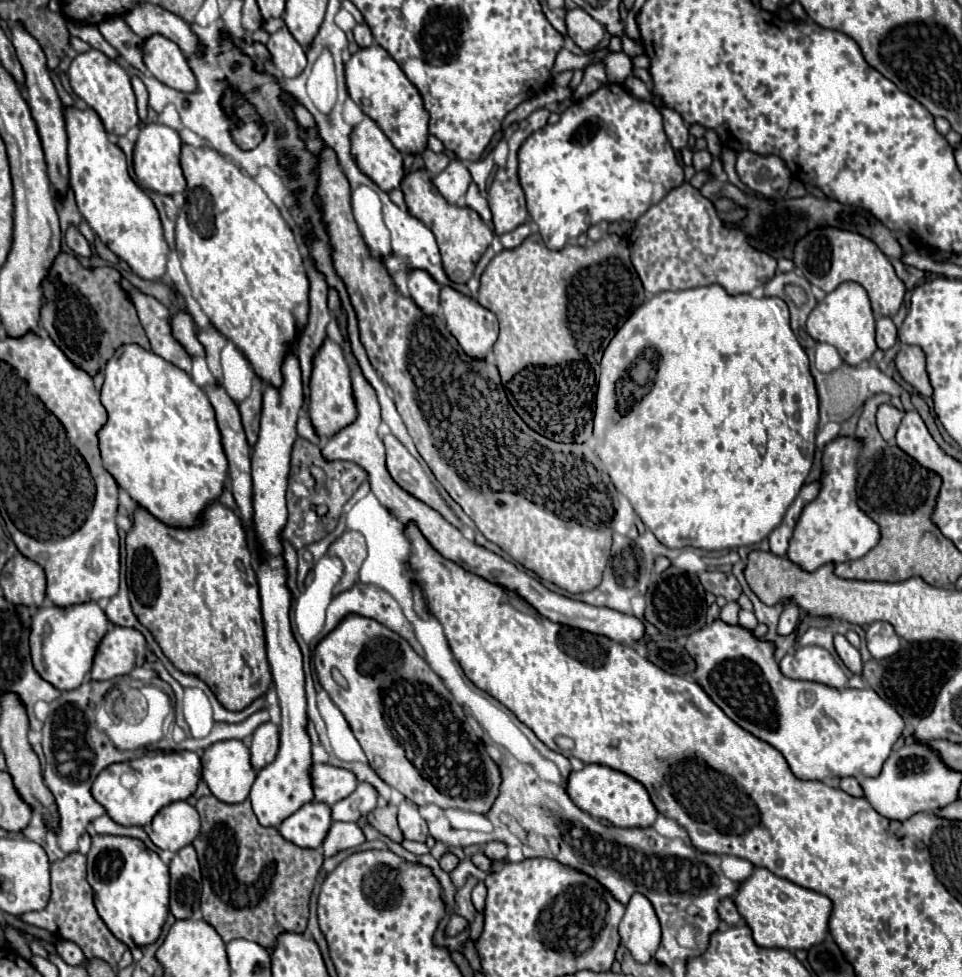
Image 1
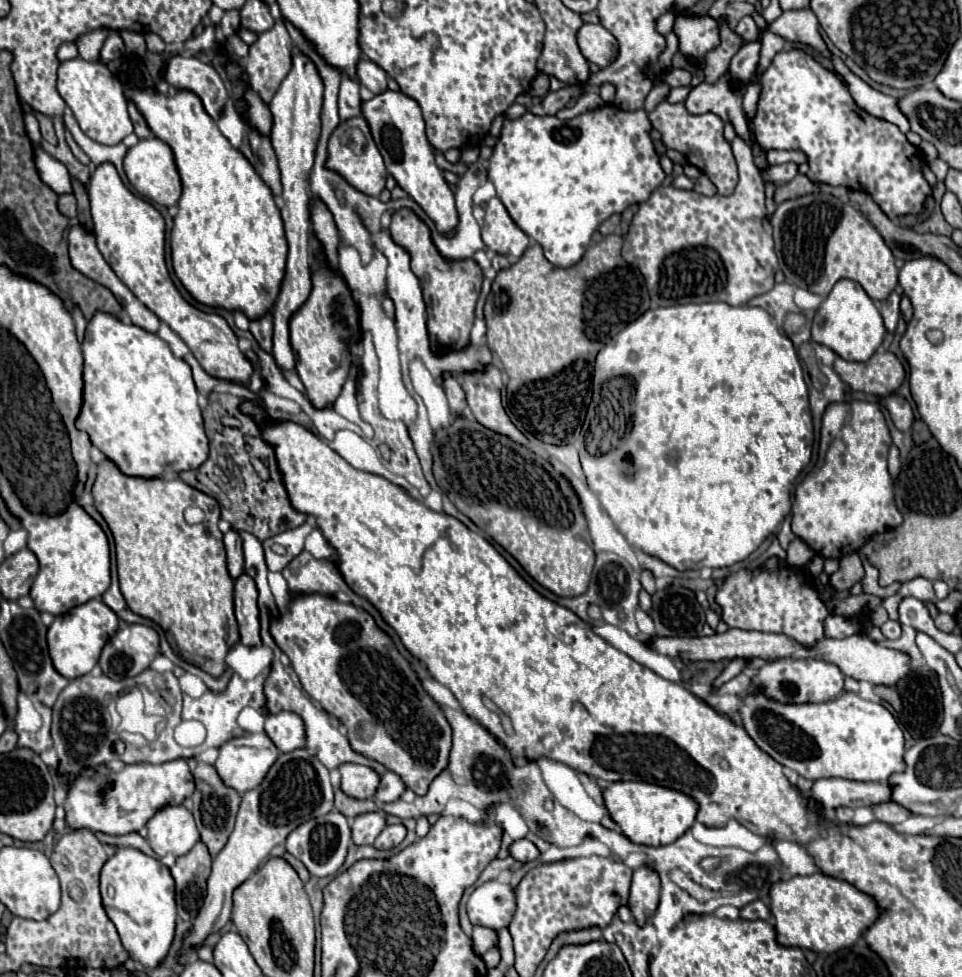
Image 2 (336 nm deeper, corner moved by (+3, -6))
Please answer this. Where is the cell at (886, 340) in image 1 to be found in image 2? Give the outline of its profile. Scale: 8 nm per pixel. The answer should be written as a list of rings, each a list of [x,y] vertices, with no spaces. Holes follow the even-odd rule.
[[[892,292],[884,302],[878,304],[878,310],[884,318],[884,326],[888,332],[894,332],[896,324],[898,324],[898,318],[900,318],[900,294],[898,292]]]

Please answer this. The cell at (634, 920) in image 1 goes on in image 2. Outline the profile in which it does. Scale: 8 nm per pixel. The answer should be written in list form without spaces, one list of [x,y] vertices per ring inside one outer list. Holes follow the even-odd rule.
[[[640,866],[634,870],[632,886],[630,886],[630,902],[628,908],[632,912],[632,918],[638,926],[644,926],[648,922],[646,910],[656,912],[660,904],[660,880],[654,870],[648,866]]]

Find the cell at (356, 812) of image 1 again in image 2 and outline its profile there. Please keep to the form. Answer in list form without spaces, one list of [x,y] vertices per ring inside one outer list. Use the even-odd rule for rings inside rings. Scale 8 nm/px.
[[[386,772],[384,776],[382,776],[382,780],[380,780],[380,786],[378,786],[378,790],[376,790],[376,800],[378,802],[394,802],[394,800],[398,800],[400,798],[400,794],[406,790],[406,786],[402,784],[402,780],[400,780],[400,776],[396,776],[394,772]]]

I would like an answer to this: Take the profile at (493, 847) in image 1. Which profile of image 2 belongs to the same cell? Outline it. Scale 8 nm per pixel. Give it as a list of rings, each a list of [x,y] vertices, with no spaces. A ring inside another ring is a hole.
[[[526,838],[514,840],[514,842],[510,844],[508,852],[510,852],[510,856],[512,856],[514,860],[518,860],[518,862],[532,862],[532,860],[536,860],[536,856],[538,856],[536,846],[534,846],[530,840],[526,840]]]

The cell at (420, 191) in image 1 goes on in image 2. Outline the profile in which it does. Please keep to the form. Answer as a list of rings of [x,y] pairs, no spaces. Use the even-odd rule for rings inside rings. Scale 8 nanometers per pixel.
[[[400,208],[392,216],[390,236],[396,244],[406,248],[412,256],[412,272],[422,282],[424,302],[428,306],[428,332],[432,346],[462,348],[470,342],[470,328],[474,322],[474,306],[482,286],[482,268],[476,260],[448,260],[444,258],[432,242],[430,228],[410,210]]]

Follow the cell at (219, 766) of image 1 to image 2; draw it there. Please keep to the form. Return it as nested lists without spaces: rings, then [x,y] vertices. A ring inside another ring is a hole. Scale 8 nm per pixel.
[[[264,732],[246,734],[246,736],[240,736],[240,738],[232,738],[232,740],[228,740],[226,744],[220,746],[214,768],[228,788],[234,788],[238,794],[244,794],[248,790],[256,788],[264,780],[266,772],[270,770],[270,766],[274,764],[278,754],[280,754],[278,748],[272,744],[272,740]]]

